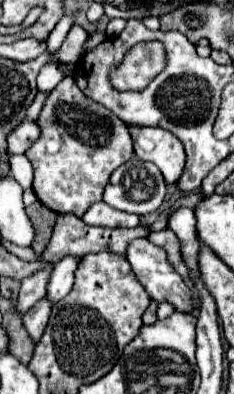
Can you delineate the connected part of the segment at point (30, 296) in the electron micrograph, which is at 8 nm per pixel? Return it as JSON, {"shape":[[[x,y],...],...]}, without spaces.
{"shape":[[[46,262],[44,268],[36,270],[32,276],[22,280],[20,296],[16,300],[20,312],[28,312],[42,296],[46,296],[46,284],[50,280],[50,274],[54,270],[54,262]]]}

